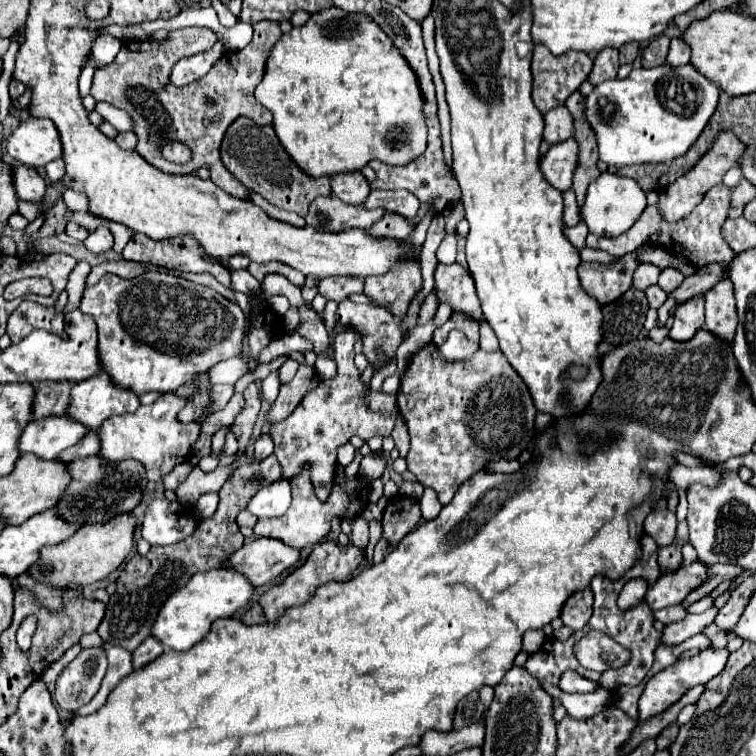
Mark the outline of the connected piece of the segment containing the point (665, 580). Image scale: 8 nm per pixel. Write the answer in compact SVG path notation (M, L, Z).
M692 563L690 567L680 567L676 573L662 575L646 593L646 603L652 611L682 603L686 595L698 589L708 579L708 567L704 563Z

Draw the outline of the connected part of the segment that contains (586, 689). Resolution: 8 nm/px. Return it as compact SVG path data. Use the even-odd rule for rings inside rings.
M566 671L560 679L560 685L558 685L562 691L566 693L592 693L596 691L600 685L596 681L590 681L590 679L584 679L580 677L576 671Z

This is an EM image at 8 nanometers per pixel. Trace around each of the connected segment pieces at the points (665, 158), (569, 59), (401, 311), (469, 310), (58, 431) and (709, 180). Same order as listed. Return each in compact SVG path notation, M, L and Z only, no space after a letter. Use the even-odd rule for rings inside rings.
M692 63L672 67L660 65L652 69L632 69L626 79L612 79L600 83L588 97L586 97L586 113L592 129L596 131L600 159L608 165L624 167L636 163L670 163L682 157L700 137L704 127L708 125L710 117L718 105L720 87L718 83L704 77Z
M538 43L532 51L532 75L534 75L534 105L540 113L546 113L558 105L564 105L566 99L580 87L592 69L592 57L584 51L566 51L566 55L552 55L546 45Z
M402 263L402 267L394 267L390 275L382 275L378 279L366 279L364 293L372 297L378 305L390 305L392 315L402 319L406 315L410 299L420 287L422 287L420 265Z
M438 263L434 273L434 289L438 303L448 303L454 313L470 315L472 321L482 325L484 315L480 309L480 299L476 295L474 279L464 265Z
M66 415L30 421L22 433L22 453L36 453L42 459L54 459L70 445L78 443L88 433L88 427Z
M732 133L718 135L718 139L714 141L714 147L700 159L700 163L694 165L692 171L688 171L684 177L680 177L678 181L674 181L672 185L668 185L666 189L660 191L658 207L662 211L662 219L666 219L668 223L674 223L674 221L680 221L686 215L690 215L690 211L702 201L702 195L706 195L706 191L710 187L714 187L716 183L720 183L728 169L740 167L740 159L742 159L744 151L746 151L746 145L740 143Z

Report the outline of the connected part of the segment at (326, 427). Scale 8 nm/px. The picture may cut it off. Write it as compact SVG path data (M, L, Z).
M346 325L344 331L340 331L334 339L334 361L338 365L338 377L322 381L302 403L296 407L296 411L280 421L274 423L268 431L274 439L274 455L278 457L282 465L282 477L290 479L302 471L304 463L310 463L312 467L312 479L316 487L318 499L326 499L334 481L336 473L336 449L350 441L352 435L358 435L360 439L368 441L374 435L388 437L392 433L396 415L378 415L372 413L362 401L360 395L368 389L360 381L360 373L354 365L354 345L362 341L362 333L354 325Z

